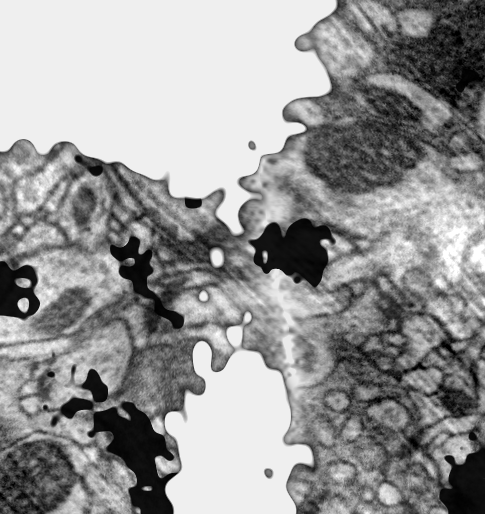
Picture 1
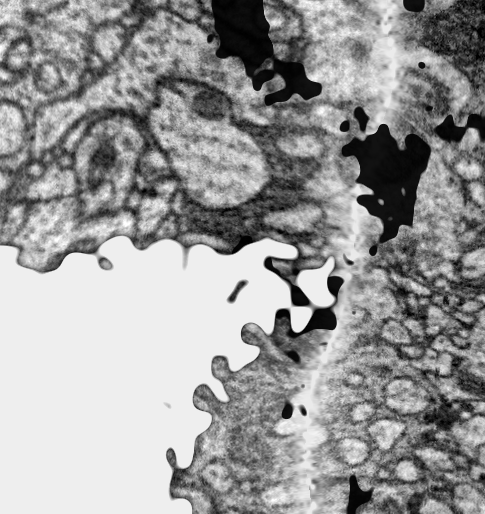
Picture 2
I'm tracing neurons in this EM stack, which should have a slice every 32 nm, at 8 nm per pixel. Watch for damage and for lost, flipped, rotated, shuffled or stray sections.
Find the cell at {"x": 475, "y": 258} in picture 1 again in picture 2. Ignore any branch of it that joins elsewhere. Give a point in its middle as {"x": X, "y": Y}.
{"x": 474, "y": 264}

